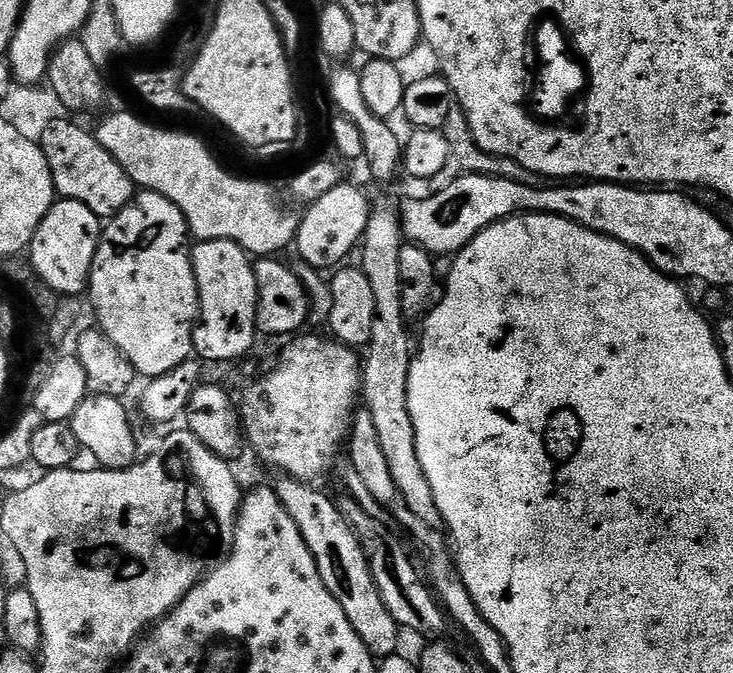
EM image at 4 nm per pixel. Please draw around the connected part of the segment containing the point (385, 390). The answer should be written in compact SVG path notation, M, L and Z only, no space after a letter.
M380 204L377 208L375 205L368 213L368 225L362 241L362 267L374 289L374 330L362 356L362 402L374 418L378 442L382 442L382 454L386 454L386 462L390 465L390 474L394 474L402 504L404 500L415 517L432 518L437 515L436 503L430 482L422 470L422 462L418 462L414 422L410 418L408 405L408 375L412 369L414 344L408 341L409 321L402 306L402 250L405 243L399 211L388 204Z

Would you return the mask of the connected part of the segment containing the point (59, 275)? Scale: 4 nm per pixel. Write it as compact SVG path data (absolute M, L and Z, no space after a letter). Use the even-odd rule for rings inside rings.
M57 199L42 218L30 245L30 259L42 282L46 282L46 286L50 286L61 297L79 297L87 289L101 231L101 217L96 216L90 206L82 206L82 202L73 200Z

